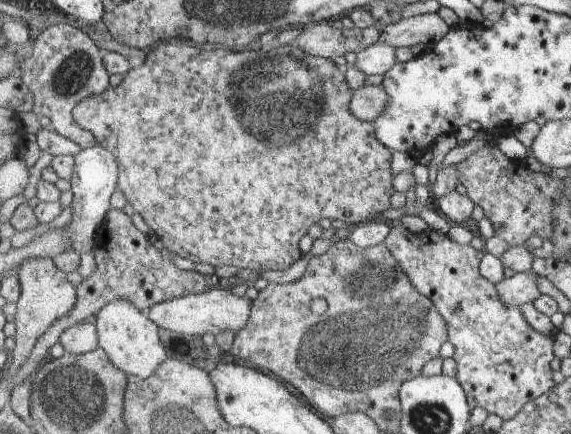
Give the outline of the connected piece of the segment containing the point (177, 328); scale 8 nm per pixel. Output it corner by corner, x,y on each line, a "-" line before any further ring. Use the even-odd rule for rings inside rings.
214,287
202,293
174,297
170,301
160,301
152,305
147,314
158,327
175,333
200,336
211,333
214,336
220,335
223,331
231,330
234,334
242,331
248,325
248,319
252,317
252,305
254,305
254,300
246,296
236,295
228,289

